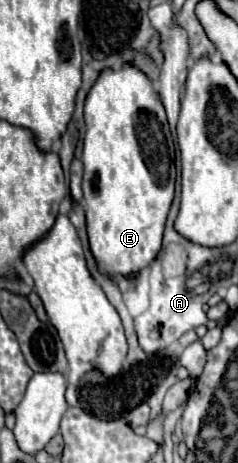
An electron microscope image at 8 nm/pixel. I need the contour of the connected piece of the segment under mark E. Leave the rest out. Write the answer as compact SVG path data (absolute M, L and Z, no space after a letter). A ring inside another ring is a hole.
M125 64L121 70L103 70L99 80L95 82L95 86L91 88L91 92L87 94L87 102L85 102L85 124L87 124L87 132L85 132L85 140L83 140L83 156L81 162L85 166L85 174L83 174L83 200L85 200L85 218L87 218L87 236L89 236L89 248L91 254L97 262L97 270L111 278L127 278L127 276L139 276L141 270L145 270L145 266L149 266L155 258L157 252L161 250L161 236L163 236L163 228L165 228L165 220L167 220L167 212L169 206L173 202L173 194L175 194L175 164L173 164L173 140L169 134L169 126L167 126L167 118L165 118L165 110L159 102L159 98L153 94L153 84L151 80L139 72L137 68Z

